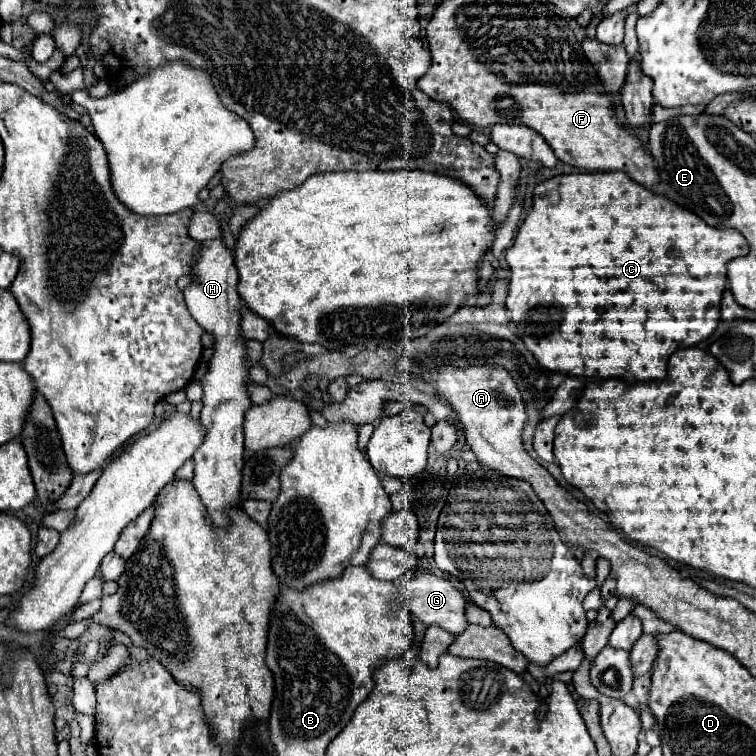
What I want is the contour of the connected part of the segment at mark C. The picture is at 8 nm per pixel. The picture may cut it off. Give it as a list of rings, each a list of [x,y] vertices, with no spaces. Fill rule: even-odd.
[[[572,173],[572,175],[558,175],[542,183],[536,189],[532,211],[524,219],[516,241],[512,247],[506,249],[506,263],[510,265],[510,289],[506,297],[506,307],[510,311],[512,323],[516,325],[516,333],[524,339],[528,351],[536,357],[536,361],[550,369],[560,371],[574,377],[622,377],[630,381],[638,379],[666,379],[666,359],[678,349],[696,346],[716,329],[720,314],[720,299],[722,291],[726,289],[726,263],[734,257],[746,255],[750,249],[744,235],[736,229],[714,229],[698,215],[678,207],[674,201],[666,199],[664,195],[652,193],[650,189],[638,185],[624,173]]]

